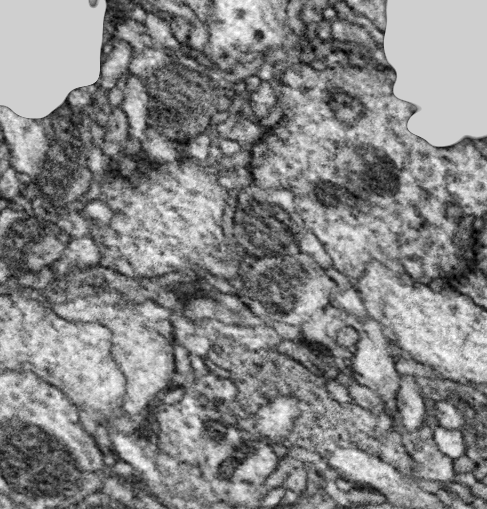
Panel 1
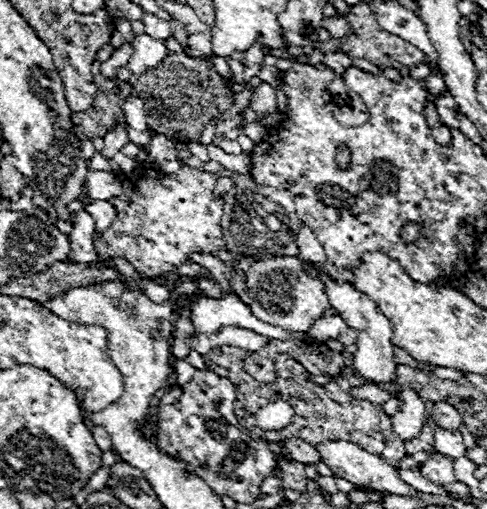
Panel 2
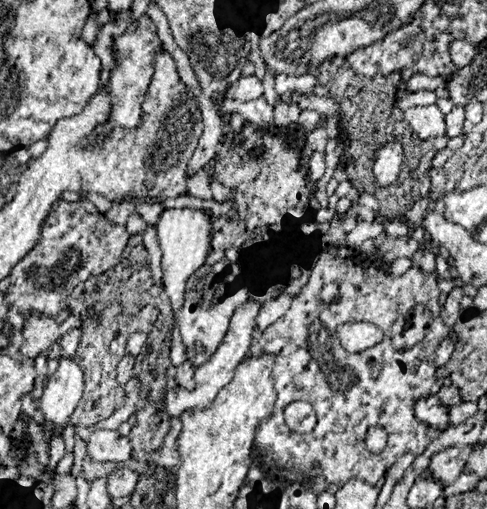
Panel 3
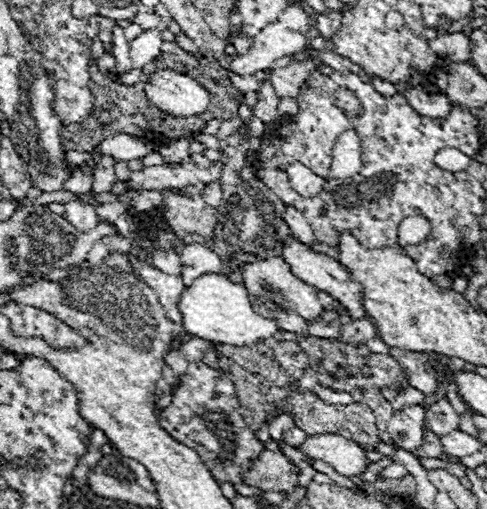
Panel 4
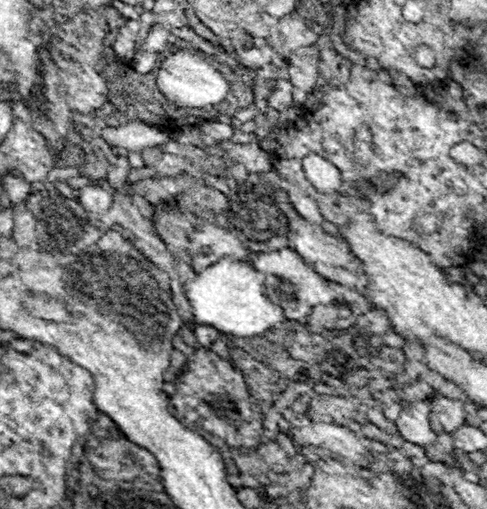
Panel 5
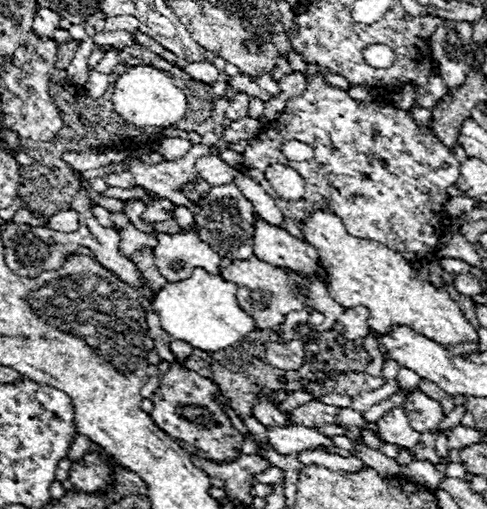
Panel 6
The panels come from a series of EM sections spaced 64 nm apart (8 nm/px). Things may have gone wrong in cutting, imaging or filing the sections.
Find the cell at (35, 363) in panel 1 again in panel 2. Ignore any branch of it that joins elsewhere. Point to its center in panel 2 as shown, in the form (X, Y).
(18, 332)

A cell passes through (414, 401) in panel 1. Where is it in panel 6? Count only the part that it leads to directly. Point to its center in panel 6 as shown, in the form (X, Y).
(394, 426)

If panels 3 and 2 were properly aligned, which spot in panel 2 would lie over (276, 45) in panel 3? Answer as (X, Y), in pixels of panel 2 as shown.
(44, 184)

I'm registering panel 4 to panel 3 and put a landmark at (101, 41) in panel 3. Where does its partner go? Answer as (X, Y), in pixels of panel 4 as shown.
(7, 355)

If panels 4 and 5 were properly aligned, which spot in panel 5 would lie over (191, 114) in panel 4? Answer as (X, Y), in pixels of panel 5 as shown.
(206, 102)

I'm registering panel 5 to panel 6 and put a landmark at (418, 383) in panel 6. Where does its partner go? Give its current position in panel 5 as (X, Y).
(440, 385)

